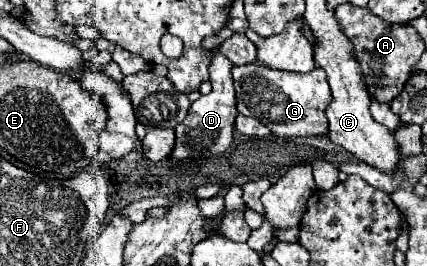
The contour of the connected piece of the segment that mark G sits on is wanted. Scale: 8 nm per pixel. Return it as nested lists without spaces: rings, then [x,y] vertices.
[[[252,61],[234,67],[232,75],[236,87],[238,113],[246,117],[258,117],[274,135],[300,137],[328,133],[328,121],[324,111],[332,97],[324,69],[316,67],[310,73],[284,73],[280,69],[268,69],[266,65]]]

